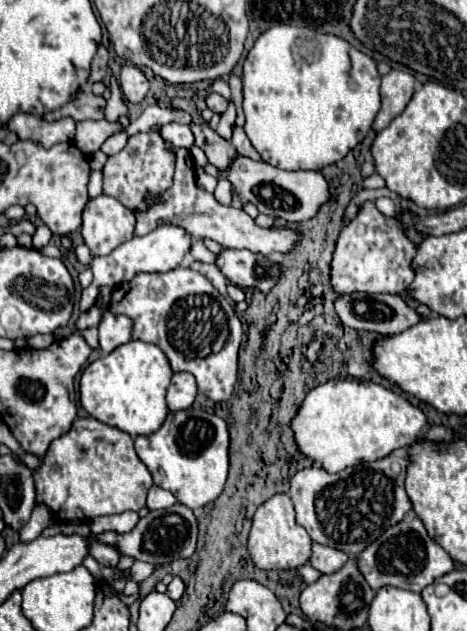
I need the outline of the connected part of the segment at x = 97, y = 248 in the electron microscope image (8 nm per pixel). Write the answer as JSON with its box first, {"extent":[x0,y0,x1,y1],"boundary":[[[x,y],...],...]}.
{"extent":[83,195,135,255],"boundary":[[[99,195],[89,199],[83,211],[83,241],[93,255],[109,255],[117,245],[129,241],[135,229],[135,215],[117,199]]]}

